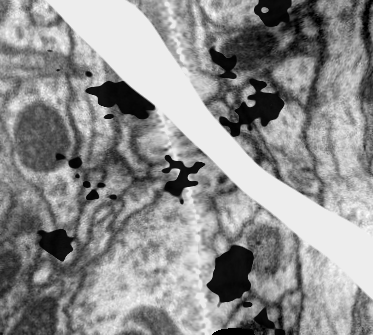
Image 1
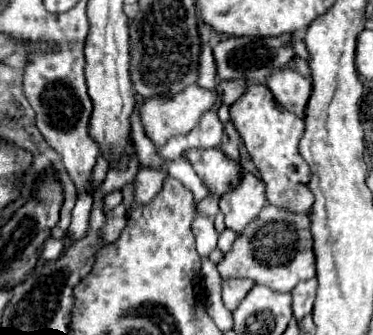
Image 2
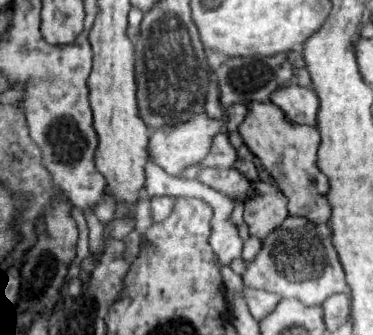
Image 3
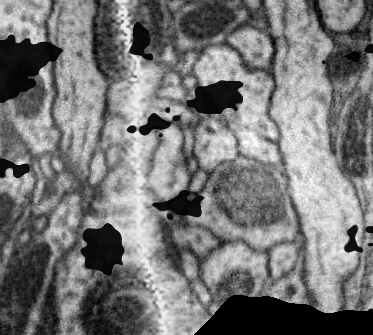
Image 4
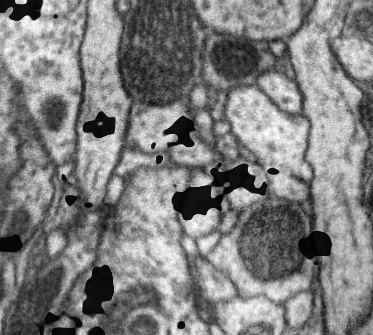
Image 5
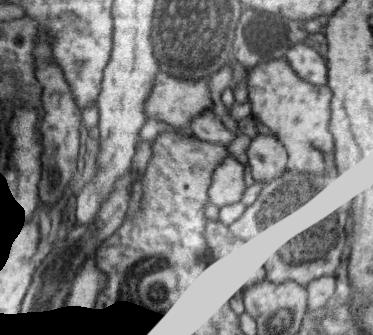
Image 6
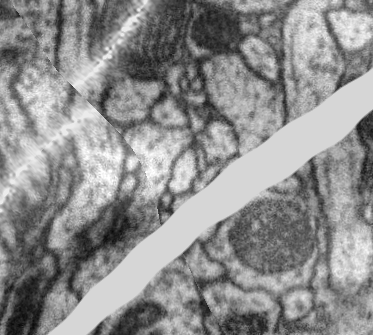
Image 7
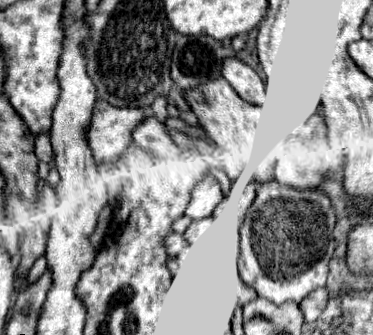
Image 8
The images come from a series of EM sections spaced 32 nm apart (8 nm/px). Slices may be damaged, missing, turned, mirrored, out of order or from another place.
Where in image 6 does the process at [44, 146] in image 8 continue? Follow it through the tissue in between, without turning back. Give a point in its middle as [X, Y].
[90, 116]

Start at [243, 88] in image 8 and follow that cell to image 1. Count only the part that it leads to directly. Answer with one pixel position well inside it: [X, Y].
[293, 75]

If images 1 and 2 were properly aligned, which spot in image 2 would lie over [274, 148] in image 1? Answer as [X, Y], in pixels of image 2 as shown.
[264, 167]

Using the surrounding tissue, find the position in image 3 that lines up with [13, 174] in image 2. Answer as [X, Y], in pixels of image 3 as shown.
[20, 215]

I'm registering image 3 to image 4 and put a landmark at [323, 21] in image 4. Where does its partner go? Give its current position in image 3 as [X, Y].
[361, 73]

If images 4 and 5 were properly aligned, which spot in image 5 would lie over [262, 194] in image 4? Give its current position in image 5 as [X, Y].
[285, 241]

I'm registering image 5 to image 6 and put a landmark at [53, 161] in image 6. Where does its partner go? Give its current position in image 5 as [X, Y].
[22, 207]

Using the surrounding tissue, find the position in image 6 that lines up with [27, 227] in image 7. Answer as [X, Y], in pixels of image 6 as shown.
[59, 204]

